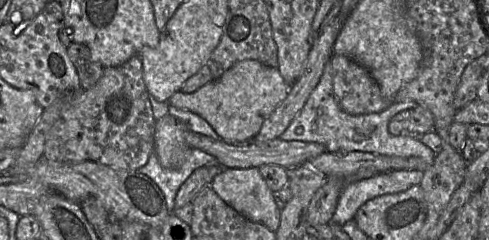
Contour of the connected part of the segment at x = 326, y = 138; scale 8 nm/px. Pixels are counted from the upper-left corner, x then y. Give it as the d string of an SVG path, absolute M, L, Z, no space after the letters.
M328 61L317 86L310 94L305 105L279 138L285 141L320 143L325 146L328 152L333 153L363 151L388 156L415 156L421 157L432 164L436 154L420 141L420 135L423 134L402 130L400 135L392 135L388 130L389 122L393 116L404 110L414 109L417 106L418 103L415 101L403 101L392 102L389 107L378 113L350 115L344 112L334 94L331 61Z

